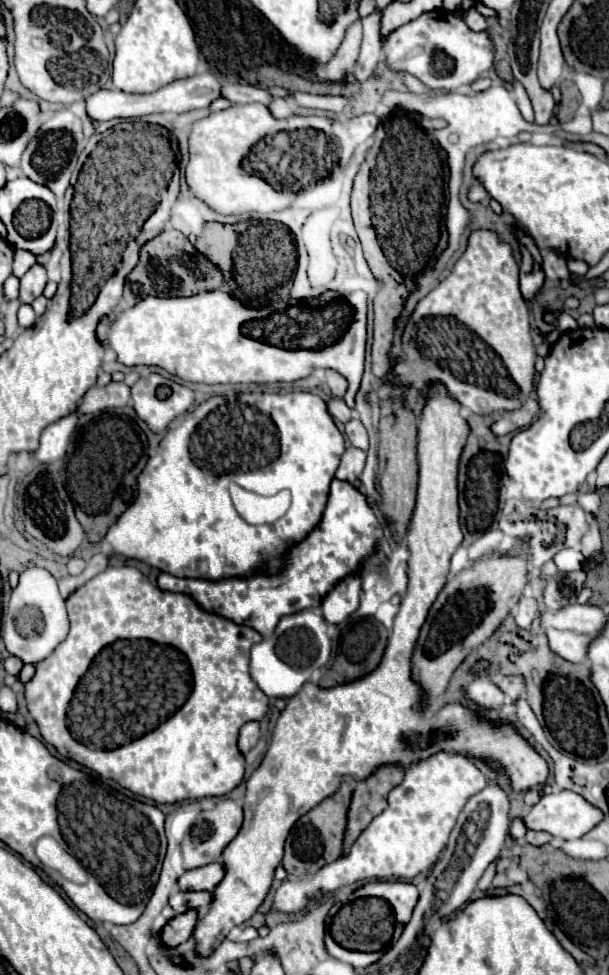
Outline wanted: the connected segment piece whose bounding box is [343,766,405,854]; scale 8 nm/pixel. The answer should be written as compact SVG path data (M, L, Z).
M383 766L379 768L371 778L357 782L357 794L351 800L349 808L349 822L347 822L347 834L345 834L345 852L349 852L351 844L357 840L357 836L365 830L365 826L387 808L387 794L399 786L403 780L403 768L401 766Z

